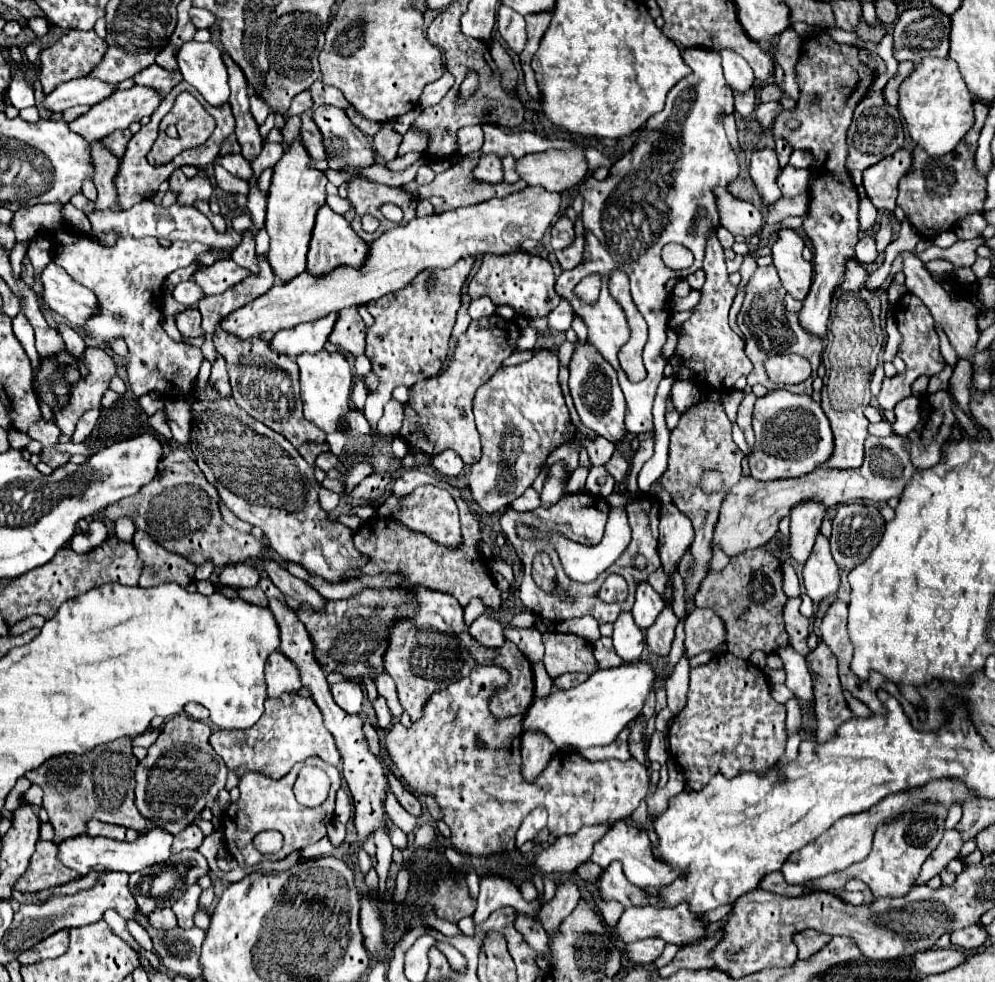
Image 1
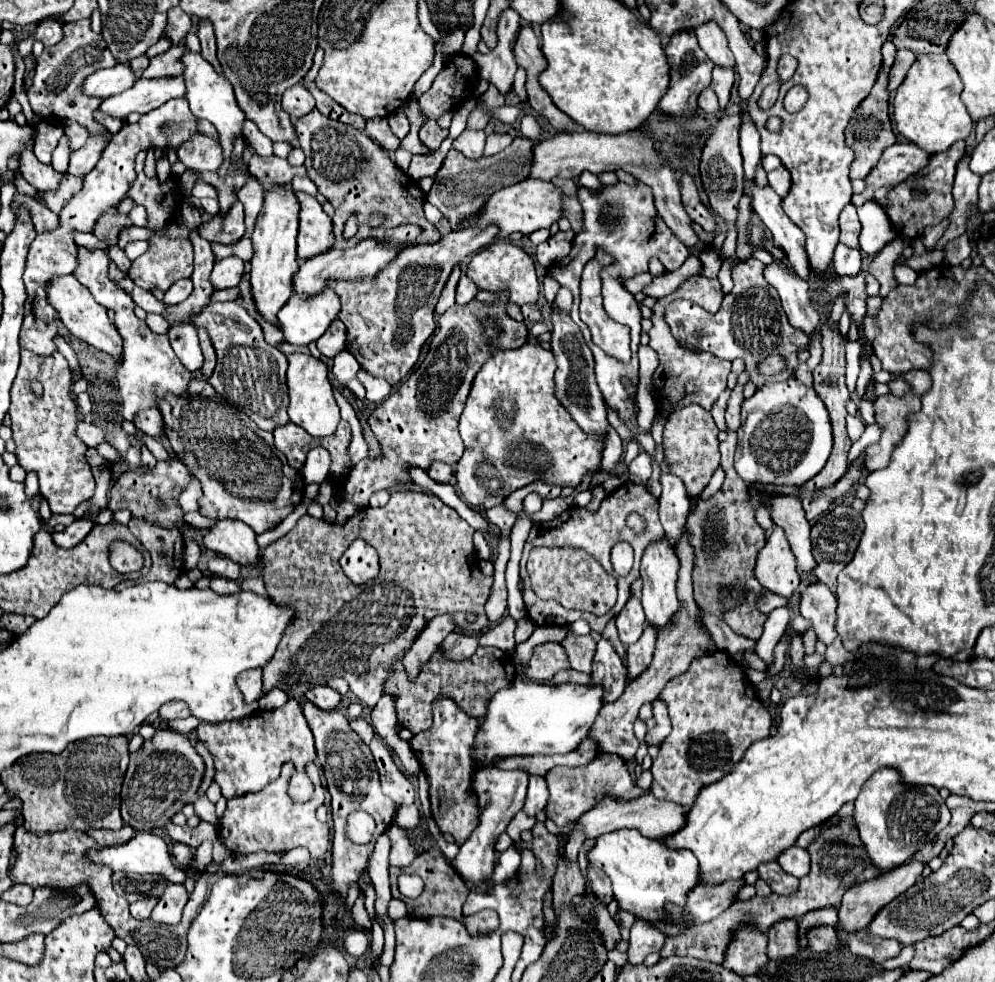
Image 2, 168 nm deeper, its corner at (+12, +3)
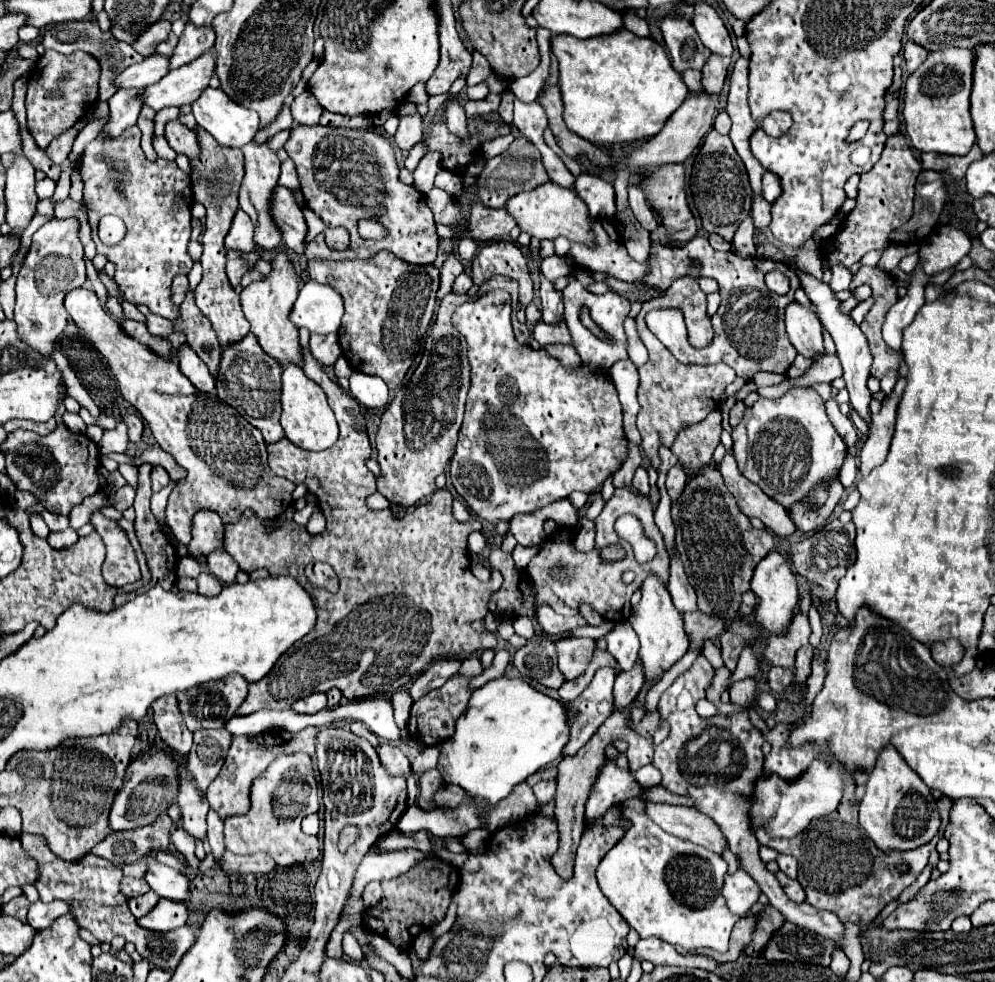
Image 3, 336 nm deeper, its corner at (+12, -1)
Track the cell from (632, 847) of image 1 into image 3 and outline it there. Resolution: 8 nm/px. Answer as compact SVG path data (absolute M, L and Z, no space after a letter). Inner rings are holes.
M639 799L625 801L623 811L631 813L633 827L597 867L597 881L605 897L637 931L639 939L659 937L671 945L681 945L689 953L697 949L725 953L731 929L741 919L727 909L721 895L727 873L725 859L665 833L647 817L645 803Z

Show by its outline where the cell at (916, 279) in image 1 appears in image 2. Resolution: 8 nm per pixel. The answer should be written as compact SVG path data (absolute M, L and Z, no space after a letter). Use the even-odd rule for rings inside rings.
M895 265L895 279L903 285L911 285L917 279L917 273L907 265Z

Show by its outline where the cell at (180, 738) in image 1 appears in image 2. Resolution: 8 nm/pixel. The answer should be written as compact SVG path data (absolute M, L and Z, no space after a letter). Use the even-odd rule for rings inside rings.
M159 727L155 735L131 753L131 761L121 789L121 817L125 825L137 831L163 829L171 817L193 803L205 775L205 761L195 751L187 735Z

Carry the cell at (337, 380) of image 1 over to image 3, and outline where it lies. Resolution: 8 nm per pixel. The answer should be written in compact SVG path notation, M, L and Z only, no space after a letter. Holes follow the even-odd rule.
M289 365L283 369L283 387L281 387L281 427L285 431L285 437L307 451L323 451L329 449L329 445L333 445L337 441L339 429L337 429L337 421L333 415L333 409L329 407L325 393L321 391L321 387L317 387L317 383L309 381L309 377L303 373L301 367L297 365Z

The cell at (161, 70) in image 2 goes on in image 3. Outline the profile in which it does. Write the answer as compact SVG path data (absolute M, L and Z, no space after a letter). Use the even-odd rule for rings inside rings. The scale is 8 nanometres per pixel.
M187 23L185 31L179 37L179 43L171 55L171 69L177 69L181 65L191 63L203 51L211 49L213 43L215 43L213 27L195 27L193 23Z

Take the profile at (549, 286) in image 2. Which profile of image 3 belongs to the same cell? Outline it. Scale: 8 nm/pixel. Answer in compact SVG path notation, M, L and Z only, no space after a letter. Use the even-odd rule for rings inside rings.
M551 255L541 261L541 271L549 277L549 281L555 281L561 275L569 275L571 269L573 269L573 259L569 259L569 257Z

